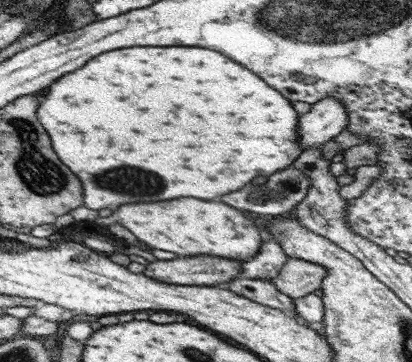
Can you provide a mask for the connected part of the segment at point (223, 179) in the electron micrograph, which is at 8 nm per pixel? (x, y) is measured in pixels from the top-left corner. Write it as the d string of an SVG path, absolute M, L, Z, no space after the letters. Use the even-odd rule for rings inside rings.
M165 46L165 48L119 48L109 50L93 60L89 60L83 68L77 68L75 72L69 72L55 80L47 88L47 94L39 102L39 108L35 112L37 120L45 128L45 132L51 138L51 146L59 160L81 180L83 186L82 206L89 210L98 211L99 208L115 210L119 204L131 204L131 202L157 202L157 200L171 200L179 196L193 196L199 200L213 200L221 194L235 192L245 182L253 180L255 176L269 176L281 168L287 168L297 156L297 114L291 108L289 100L285 100L277 90L267 86L261 78L257 78L253 72L241 68L239 64L233 64L233 60L221 56L219 52L211 52L205 48L193 48L193 46Z

